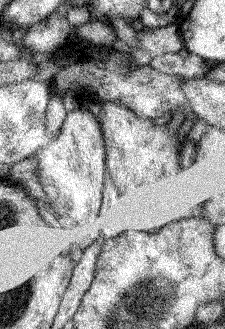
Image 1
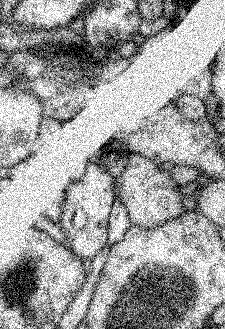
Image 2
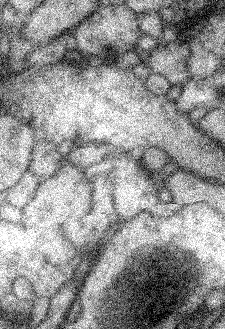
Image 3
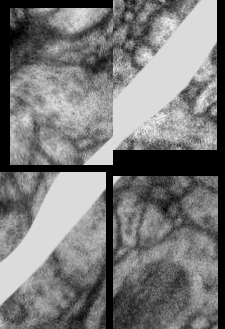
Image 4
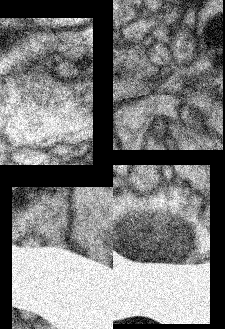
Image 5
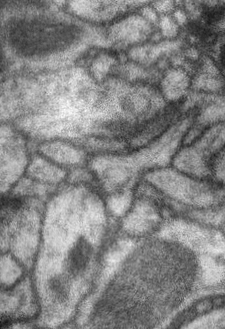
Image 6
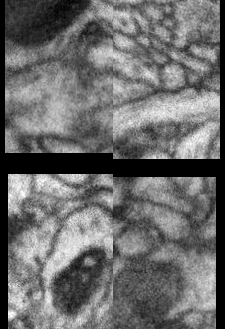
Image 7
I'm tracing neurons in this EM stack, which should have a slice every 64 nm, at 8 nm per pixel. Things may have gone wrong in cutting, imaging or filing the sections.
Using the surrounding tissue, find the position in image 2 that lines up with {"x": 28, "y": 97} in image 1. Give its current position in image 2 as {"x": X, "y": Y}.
{"x": 22, "y": 101}

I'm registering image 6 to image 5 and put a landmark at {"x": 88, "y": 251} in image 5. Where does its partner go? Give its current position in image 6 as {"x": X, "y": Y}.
{"x": 56, "y": 280}

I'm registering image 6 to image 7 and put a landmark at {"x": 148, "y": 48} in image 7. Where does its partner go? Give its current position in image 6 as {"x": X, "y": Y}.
{"x": 157, "y": 49}

